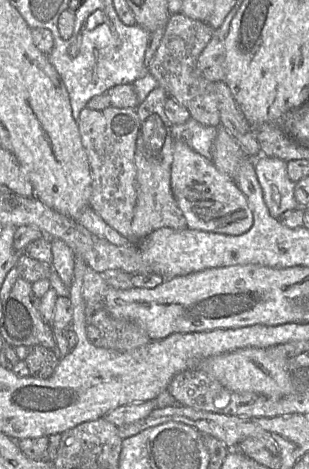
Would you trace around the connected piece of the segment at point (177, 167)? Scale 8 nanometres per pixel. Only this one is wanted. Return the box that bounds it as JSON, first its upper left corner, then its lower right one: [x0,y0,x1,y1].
[171,140,253,235]

